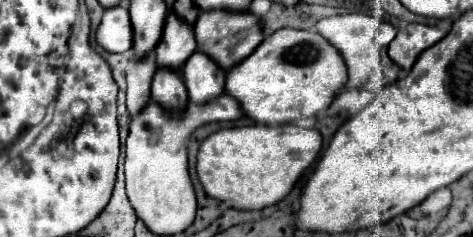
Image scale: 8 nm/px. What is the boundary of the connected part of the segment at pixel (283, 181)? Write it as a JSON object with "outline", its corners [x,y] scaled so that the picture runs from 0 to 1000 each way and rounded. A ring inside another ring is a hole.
{"outline":[[[600,523],[584,540],[567,532],[507,532],[507,540],[469,540],[444,565],[419,633],[414,726],[431,810],[465,852],[482,852],[499,886],[554,886],[562,869],[596,844],[630,751],[664,692],[681,624],[681,574],[668,540],[634,540],[626,523]]]}

